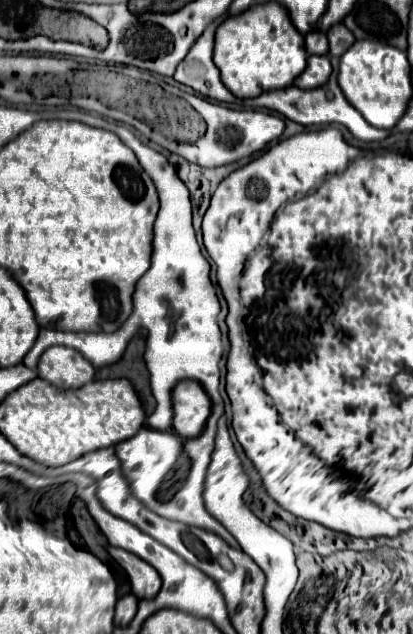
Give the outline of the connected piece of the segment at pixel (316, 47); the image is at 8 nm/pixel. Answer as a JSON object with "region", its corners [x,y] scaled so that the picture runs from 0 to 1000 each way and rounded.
{"region":[[[782,50],[738,54],[738,76],[748,85],[792,85],[792,79],[797,79],[792,57]]]}

